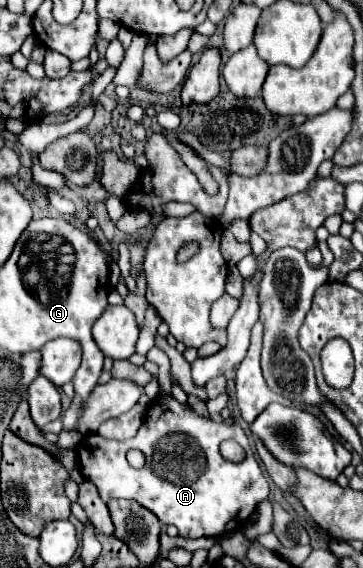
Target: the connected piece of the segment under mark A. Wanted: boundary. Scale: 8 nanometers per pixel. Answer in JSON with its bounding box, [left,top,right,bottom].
[77,393,269,539]

